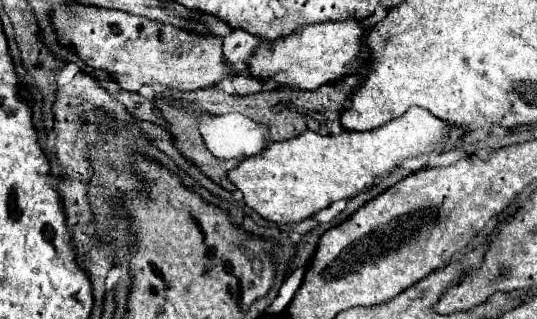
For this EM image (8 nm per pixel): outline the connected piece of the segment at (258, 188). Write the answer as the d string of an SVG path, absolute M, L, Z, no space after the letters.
M410 108L400 118L380 126L378 130L342 132L338 136L320 136L306 130L290 140L272 142L260 154L244 158L238 168L228 172L228 180L242 192L248 208L276 224L290 224L310 218L314 212L332 202L350 198L372 184L374 176L390 172L398 160L432 150L444 152L466 140L462 130L440 122L424 108Z

